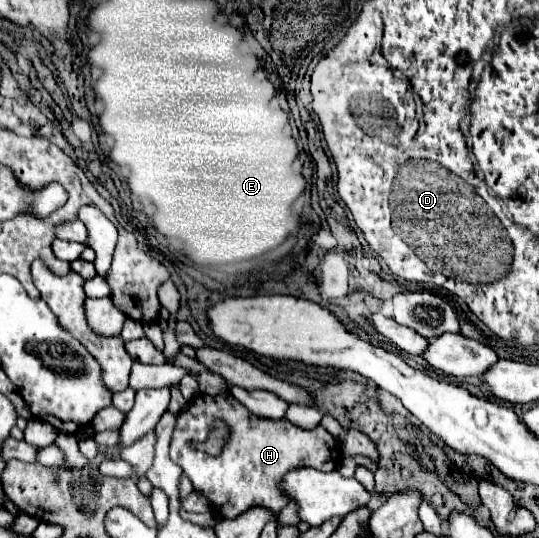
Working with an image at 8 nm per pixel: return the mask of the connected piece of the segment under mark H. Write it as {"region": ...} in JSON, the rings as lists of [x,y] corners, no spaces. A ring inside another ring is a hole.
{"region":[[[221,392],[217,396],[195,396],[193,402],[177,416],[171,438],[171,460],[183,468],[193,488],[207,496],[217,514],[223,518],[235,518],[251,506],[265,506],[273,512],[281,512],[289,504],[289,496],[281,490],[281,482],[287,472],[297,468],[333,472],[339,458],[339,444],[323,426],[303,430],[289,420],[263,420],[251,414],[235,396],[231,396],[231,392]],[[217,420],[229,428],[229,436],[221,452],[213,456],[209,452],[191,450],[187,442],[205,442]]]}

